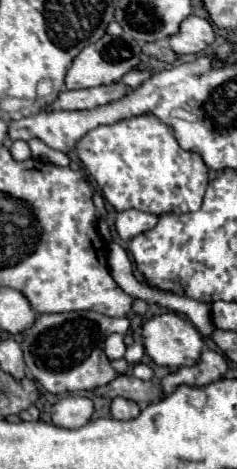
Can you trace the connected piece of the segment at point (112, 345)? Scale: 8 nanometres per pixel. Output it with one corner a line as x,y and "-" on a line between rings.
110,334
110,336
106,338
104,352
106,352
106,356
108,356
110,360
122,358
122,356
124,356
124,350
126,350
126,346
124,346
124,342
122,342
122,336
120,336
120,334

